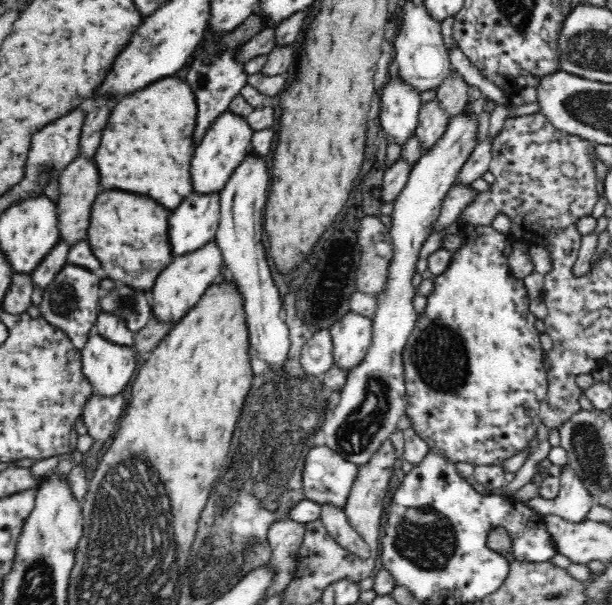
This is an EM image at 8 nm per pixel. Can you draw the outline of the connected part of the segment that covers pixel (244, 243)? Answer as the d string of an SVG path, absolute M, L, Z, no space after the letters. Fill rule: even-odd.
M247 154L220 194L220 220L215 241L221 250L224 265L229 267L238 290L244 299L250 345L259 359L267 362L267 368L280 370L290 352L290 331L281 318L281 294L271 277L271 269L265 263L265 251L261 247L263 237L263 211L269 189L269 167L263 158Z

